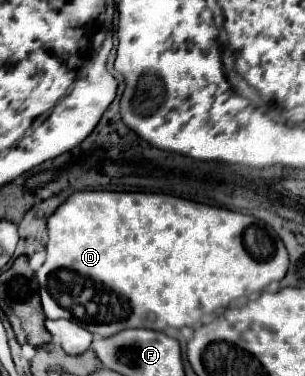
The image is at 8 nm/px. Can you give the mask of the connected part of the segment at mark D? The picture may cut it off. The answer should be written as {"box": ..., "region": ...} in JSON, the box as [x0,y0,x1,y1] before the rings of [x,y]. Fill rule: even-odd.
{"box":[36,192,288,336],"region":[[[74,192],[50,218],[48,218],[48,244],[46,244],[46,250],[48,250],[48,256],[46,256],[46,262],[36,270],[36,278],[38,278],[38,284],[40,284],[40,298],[42,298],[42,308],[44,308],[44,314],[46,318],[50,320],[58,320],[58,318],[66,318],[66,320],[74,320],[78,324],[82,324],[88,332],[92,332],[94,336],[114,336],[114,332],[122,332],[126,328],[154,328],[154,330],[164,330],[166,326],[170,328],[182,328],[182,326],[192,326],[194,322],[198,322],[204,314],[214,312],[219,308],[227,307],[236,298],[242,298],[242,296],[250,296],[254,292],[262,292],[262,288],[266,288],[270,282],[274,280],[282,280],[282,276],[286,274],[288,270],[288,252],[286,248],[282,246],[282,240],[278,238],[278,234],[262,220],[254,218],[254,216],[246,216],[246,214],[240,214],[240,212],[232,212],[232,210],[226,210],[226,208],[216,208],[216,206],[206,206],[206,204],[198,204],[198,202],[192,202],[192,200],[184,200],[184,198],[178,198],[178,196],[170,196],[170,194],[156,194],[156,192]]]}

